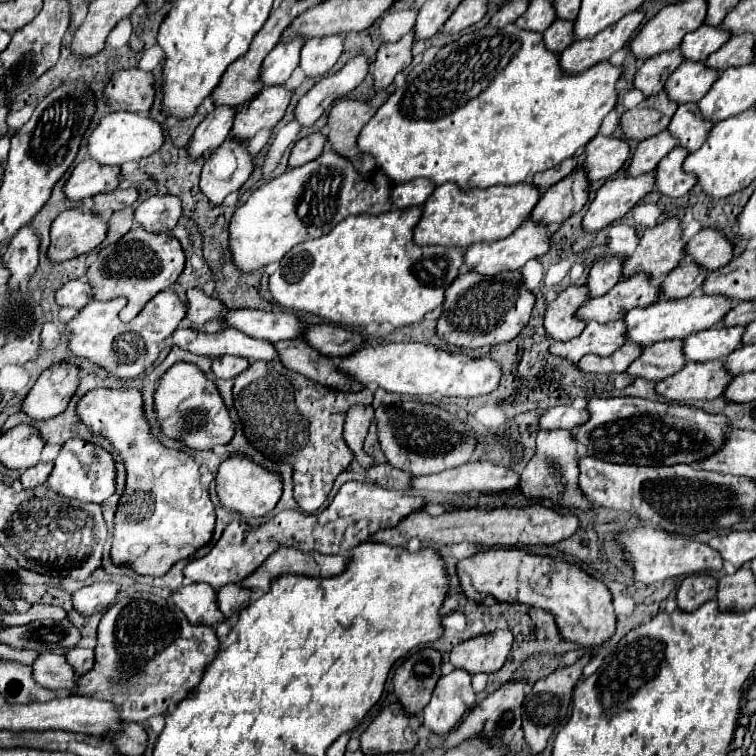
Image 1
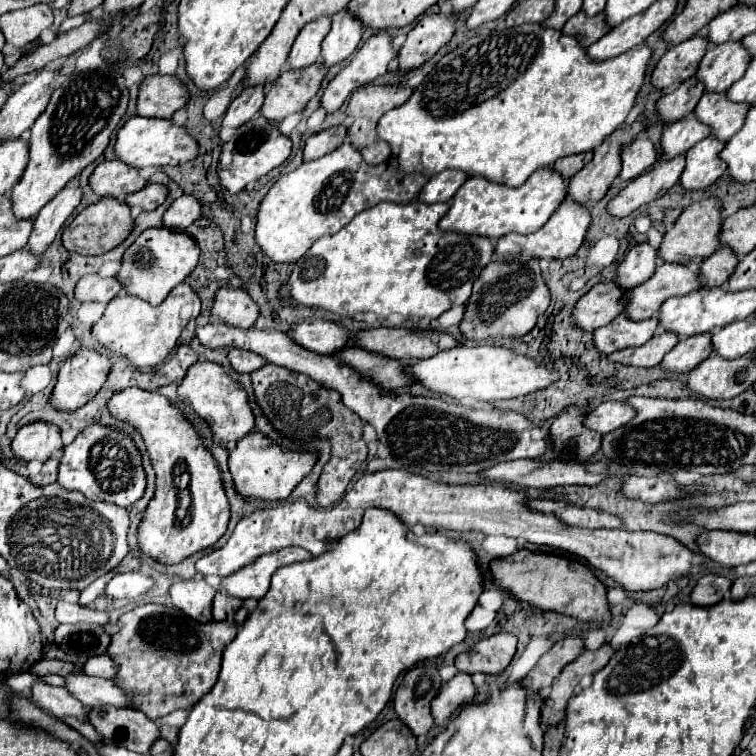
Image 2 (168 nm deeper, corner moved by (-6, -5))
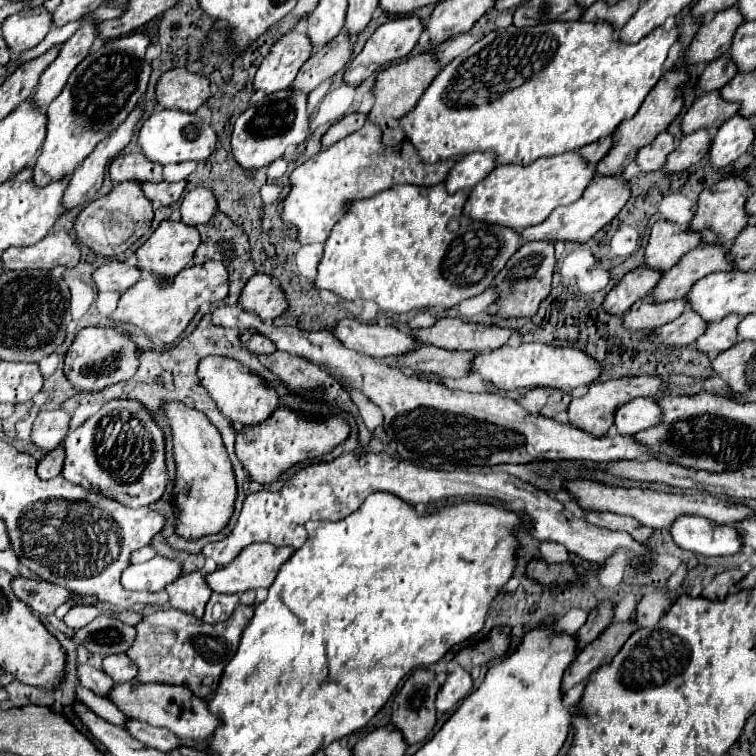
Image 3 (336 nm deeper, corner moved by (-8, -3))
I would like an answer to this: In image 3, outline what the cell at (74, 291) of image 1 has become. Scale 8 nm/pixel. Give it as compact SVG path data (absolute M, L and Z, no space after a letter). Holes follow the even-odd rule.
M119 261L105 263L93 273L97 291L117 291L117 293L127 291L133 283L139 281L139 277L141 273L137 267L129 267Z

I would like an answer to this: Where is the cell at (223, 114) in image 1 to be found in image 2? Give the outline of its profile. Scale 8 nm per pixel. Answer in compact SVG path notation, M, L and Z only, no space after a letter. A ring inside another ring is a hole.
M253 85L243 89L229 105L227 115L223 119L223 127L241 127L251 119L255 113L259 113L263 101L265 101L265 85Z

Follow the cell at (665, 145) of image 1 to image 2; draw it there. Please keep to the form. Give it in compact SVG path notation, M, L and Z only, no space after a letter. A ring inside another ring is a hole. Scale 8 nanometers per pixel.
M689 113L687 117L671 123L665 127L663 137L661 137L661 147L663 155L673 159L675 155L681 155L689 151L695 143L711 135L711 127L701 123L695 113Z

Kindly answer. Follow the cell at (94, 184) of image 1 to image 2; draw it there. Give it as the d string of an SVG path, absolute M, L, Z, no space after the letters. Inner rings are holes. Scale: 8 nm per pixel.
M119 159L99 163L89 181L97 195L101 195L101 197L111 195L117 199L125 199L127 195L131 195L147 185L147 179L143 179L139 175L139 169L135 169L127 163L121 163Z

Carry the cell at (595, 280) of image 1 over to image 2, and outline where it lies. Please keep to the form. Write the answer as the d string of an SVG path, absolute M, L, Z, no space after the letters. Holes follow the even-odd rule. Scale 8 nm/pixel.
M647 241L635 245L617 269L617 283L625 289L633 289L645 283L655 273L657 259L657 249L651 247Z

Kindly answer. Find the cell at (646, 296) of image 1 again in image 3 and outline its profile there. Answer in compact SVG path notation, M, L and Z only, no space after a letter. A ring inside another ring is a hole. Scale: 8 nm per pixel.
M701 243L693 251L681 257L681 261L667 273L663 273L659 285L651 291L657 303L669 299L681 299L695 281L707 277L709 273L729 271L731 261L727 257L727 247L721 245L707 245Z

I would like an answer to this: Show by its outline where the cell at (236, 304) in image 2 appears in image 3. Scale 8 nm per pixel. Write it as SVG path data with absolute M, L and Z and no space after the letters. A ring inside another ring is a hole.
M263 273L253 275L245 283L238 305L244 310L257 313L263 321L275 319L287 307L281 289L271 283L269 275Z

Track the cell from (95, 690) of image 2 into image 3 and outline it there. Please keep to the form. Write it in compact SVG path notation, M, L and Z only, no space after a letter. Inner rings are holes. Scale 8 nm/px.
M129 681L129 683L115 685L109 691L107 699L113 701L117 705L117 709L125 713L125 717L147 721L147 723L151 723L155 727L165 727L165 729L173 731L177 737L183 737L183 739L207 741L213 735L213 731L217 729L217 725L219 725L219 719L213 717L207 711L205 701L195 697L187 687Z

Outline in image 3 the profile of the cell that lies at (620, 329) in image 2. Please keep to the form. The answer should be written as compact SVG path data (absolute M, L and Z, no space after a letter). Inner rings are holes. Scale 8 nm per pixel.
M647 295L633 303L633 307L623 315L623 327L629 331L643 331L643 329L657 329L673 319L677 319L685 311L685 301L665 301L653 303L653 297Z

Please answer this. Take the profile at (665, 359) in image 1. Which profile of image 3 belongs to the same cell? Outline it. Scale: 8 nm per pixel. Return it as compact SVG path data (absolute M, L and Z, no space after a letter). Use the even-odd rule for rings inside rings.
M729 315L713 325L707 325L705 333L695 341L695 349L701 353L707 353L709 357L715 357L721 351L733 347L739 341L737 333L735 333L737 323L739 323L739 317Z

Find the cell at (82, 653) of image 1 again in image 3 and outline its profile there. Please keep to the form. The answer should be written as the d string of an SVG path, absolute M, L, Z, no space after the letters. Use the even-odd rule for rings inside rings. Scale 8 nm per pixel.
M117 653L117 655L109 655L103 659L103 671L115 681L115 683L125 683L125 681L133 681L137 675L137 667L129 661L129 657L125 653Z

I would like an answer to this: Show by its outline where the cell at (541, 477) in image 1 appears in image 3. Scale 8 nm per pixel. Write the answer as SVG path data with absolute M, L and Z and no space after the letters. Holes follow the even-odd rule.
M623 377L623 379L605 381L605 383L593 383L583 397L571 399L569 409L567 409L569 423L577 429L593 433L595 437L601 437L613 425L613 413L619 405L623 405L623 403L635 399L635 397L653 397L653 399L657 399L661 395L661 391L665 391L665 383L657 377Z

